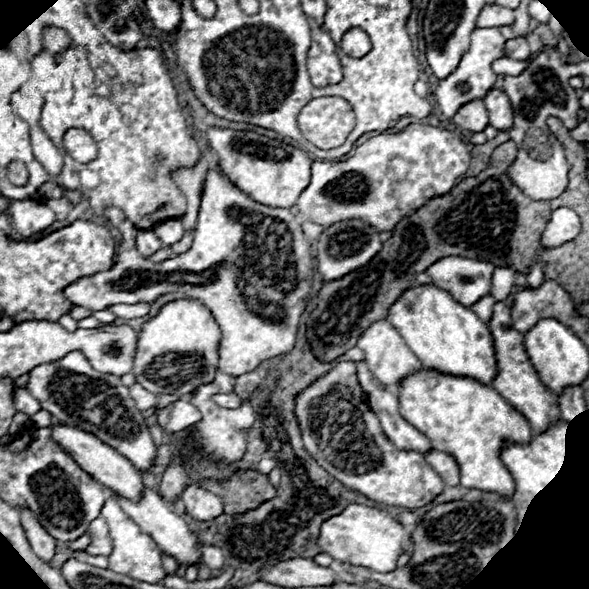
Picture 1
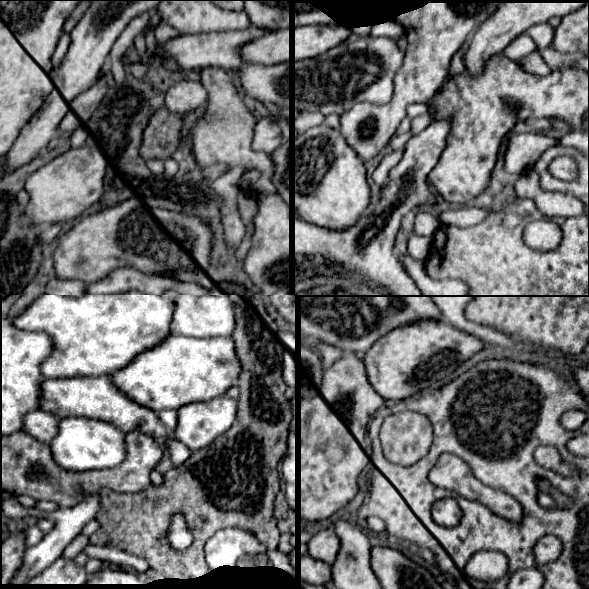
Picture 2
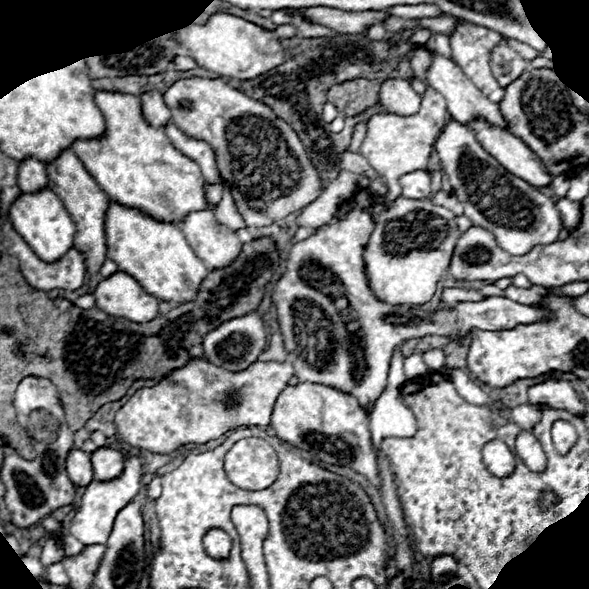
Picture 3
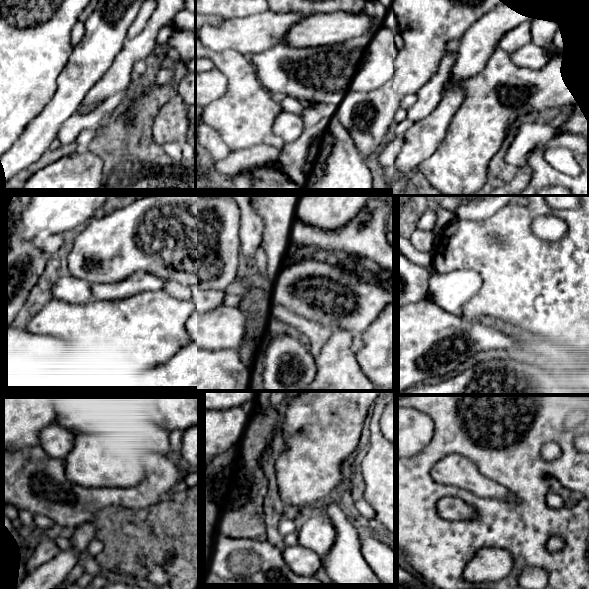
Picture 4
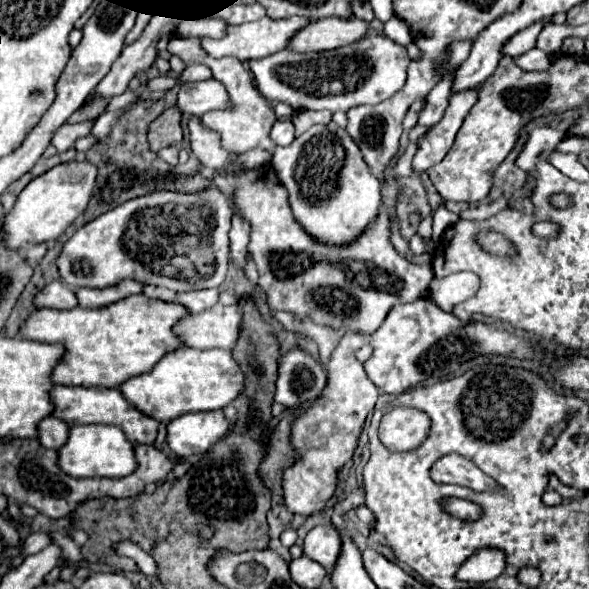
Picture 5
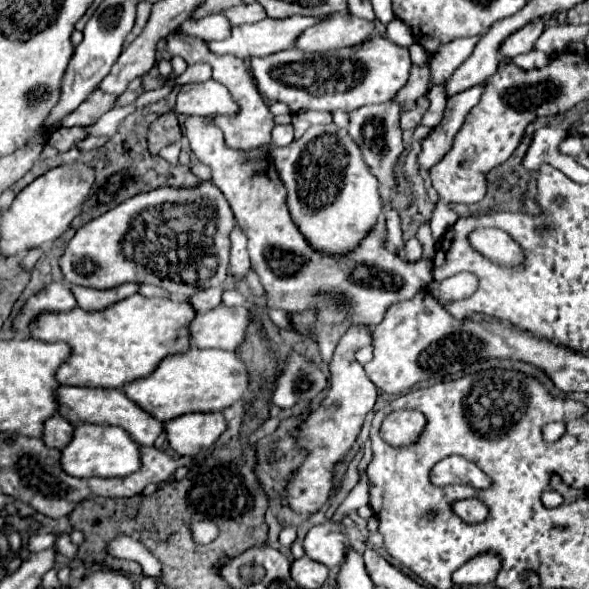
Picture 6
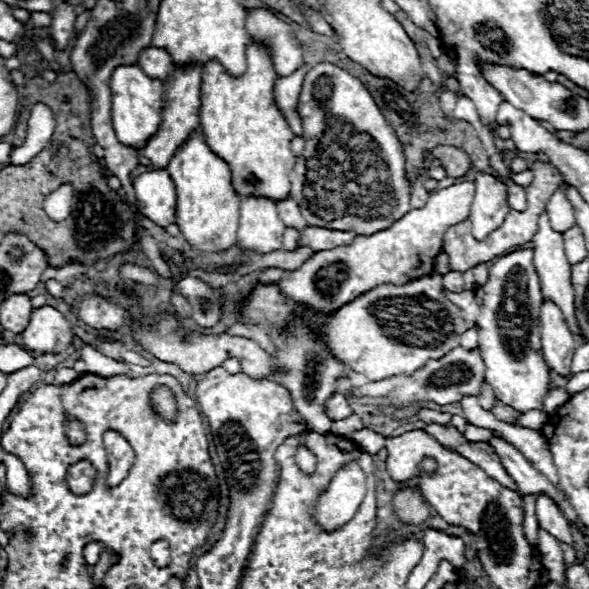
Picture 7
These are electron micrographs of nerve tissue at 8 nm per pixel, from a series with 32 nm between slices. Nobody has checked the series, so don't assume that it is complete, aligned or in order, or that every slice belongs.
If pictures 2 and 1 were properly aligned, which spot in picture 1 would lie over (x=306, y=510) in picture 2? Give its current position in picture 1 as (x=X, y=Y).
(x=458, y=152)

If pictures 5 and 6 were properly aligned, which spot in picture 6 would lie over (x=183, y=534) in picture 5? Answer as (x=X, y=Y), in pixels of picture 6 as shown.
(x=183, y=534)

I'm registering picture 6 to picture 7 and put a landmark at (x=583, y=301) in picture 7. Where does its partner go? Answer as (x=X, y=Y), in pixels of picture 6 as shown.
(x=303, y=6)

